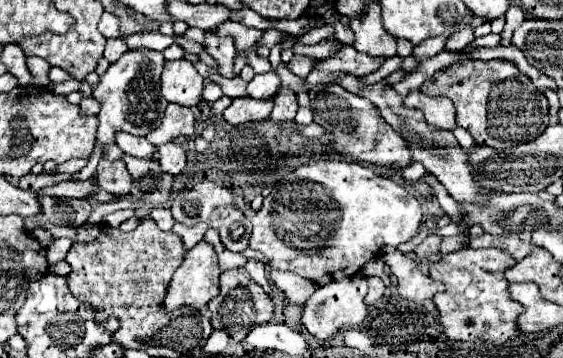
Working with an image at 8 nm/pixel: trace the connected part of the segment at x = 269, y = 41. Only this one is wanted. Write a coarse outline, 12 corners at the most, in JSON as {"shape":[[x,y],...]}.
{"shape":[[277,30],[264,31],[257,47],[271,49],[290,37]]}

